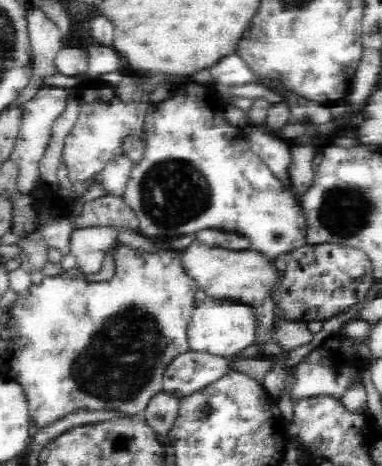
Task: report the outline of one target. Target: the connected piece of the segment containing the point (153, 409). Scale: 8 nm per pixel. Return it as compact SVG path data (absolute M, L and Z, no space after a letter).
M161 391L148 402L143 414L146 424L151 426L157 435L167 438L168 429L176 420L179 399Z

